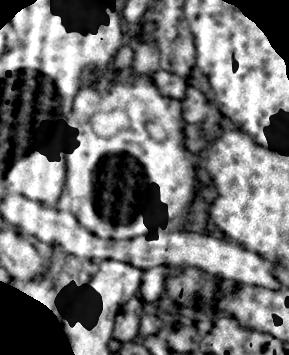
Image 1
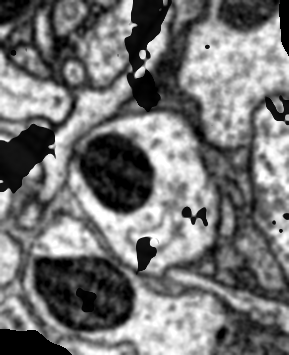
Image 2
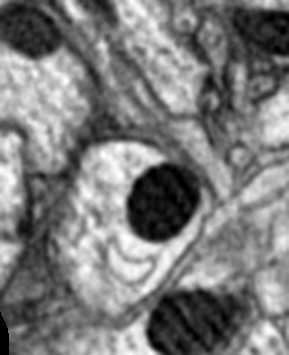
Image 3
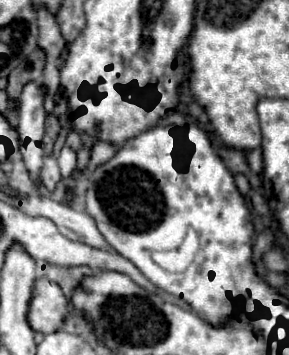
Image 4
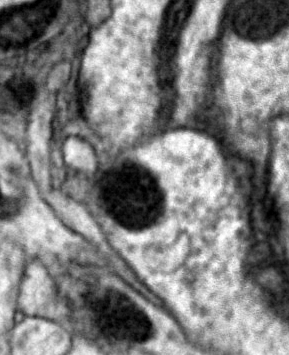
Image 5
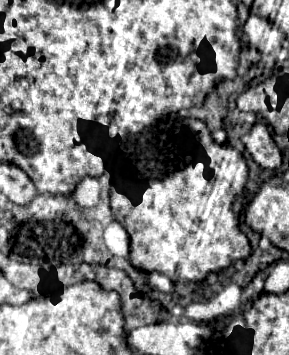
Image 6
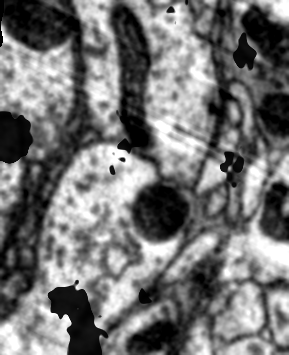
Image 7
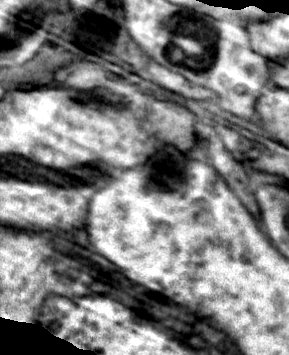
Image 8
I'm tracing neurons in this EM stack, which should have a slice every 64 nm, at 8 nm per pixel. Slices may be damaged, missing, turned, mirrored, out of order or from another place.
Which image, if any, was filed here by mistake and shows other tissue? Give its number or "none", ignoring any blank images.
6

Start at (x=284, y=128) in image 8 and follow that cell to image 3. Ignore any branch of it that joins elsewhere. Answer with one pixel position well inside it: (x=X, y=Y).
(x=276, y=293)

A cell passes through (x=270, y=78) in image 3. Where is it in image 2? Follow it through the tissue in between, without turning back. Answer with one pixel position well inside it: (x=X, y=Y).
(x=27, y=58)

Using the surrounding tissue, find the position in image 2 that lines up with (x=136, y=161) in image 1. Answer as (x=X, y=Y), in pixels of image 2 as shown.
(x=146, y=182)

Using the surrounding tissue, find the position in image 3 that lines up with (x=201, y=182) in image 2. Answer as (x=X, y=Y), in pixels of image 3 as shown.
(x=80, y=210)

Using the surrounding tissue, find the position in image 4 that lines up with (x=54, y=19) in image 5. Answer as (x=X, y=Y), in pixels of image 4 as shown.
(x=30, y=36)

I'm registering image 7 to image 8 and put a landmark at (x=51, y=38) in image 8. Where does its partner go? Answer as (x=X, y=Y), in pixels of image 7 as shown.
(x=268, y=71)

